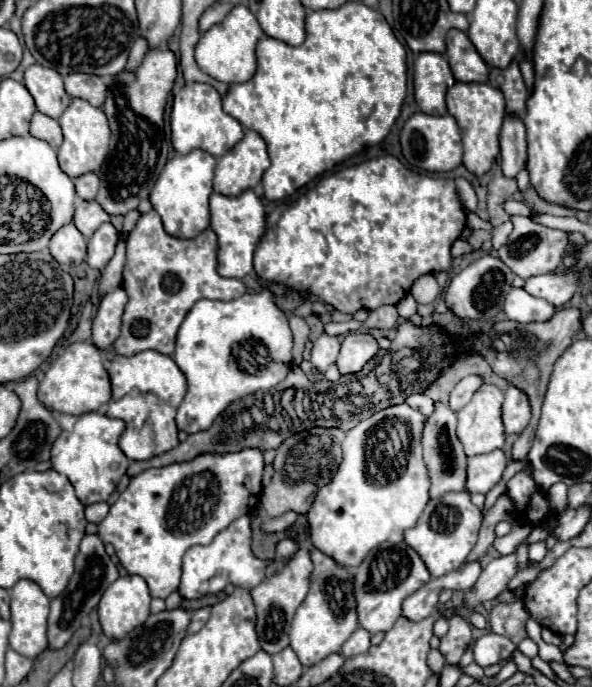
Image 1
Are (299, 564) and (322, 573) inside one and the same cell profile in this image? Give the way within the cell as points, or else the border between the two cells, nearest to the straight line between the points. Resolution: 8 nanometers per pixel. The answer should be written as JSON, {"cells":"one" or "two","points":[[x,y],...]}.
{"cells":"two","points":[[290,646],[289,634],[295,612],[302,605],[307,592],[310,590],[310,575],[313,571],[313,563],[311,562],[308,548]]}

